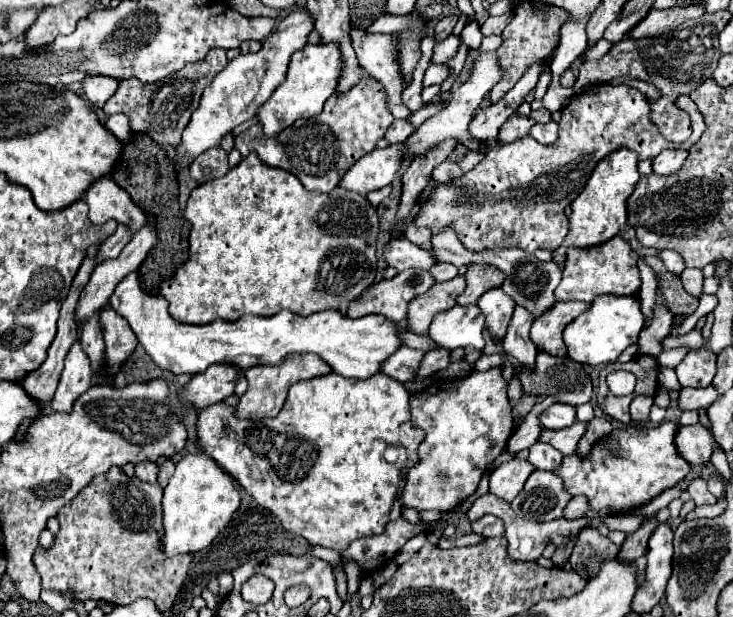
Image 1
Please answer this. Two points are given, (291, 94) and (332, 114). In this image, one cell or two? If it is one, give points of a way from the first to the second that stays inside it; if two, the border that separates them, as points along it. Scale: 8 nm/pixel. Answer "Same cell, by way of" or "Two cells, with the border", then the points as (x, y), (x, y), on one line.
Two cells, with the border (259, 124), (263, 127), (263, 135), (273, 139), (274, 136), (277, 136), (293, 125), (296, 120), (311, 118), (320, 114), (324, 104), (337, 93)

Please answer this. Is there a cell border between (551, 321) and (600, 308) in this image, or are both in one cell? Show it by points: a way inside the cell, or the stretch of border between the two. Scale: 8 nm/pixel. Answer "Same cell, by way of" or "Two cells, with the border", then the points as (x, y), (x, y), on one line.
Two cells, with the border (567, 357), (568, 351), (563, 339), (564, 330), (570, 322), (573, 322), (580, 314), (586, 312), (590, 308), (590, 304)

